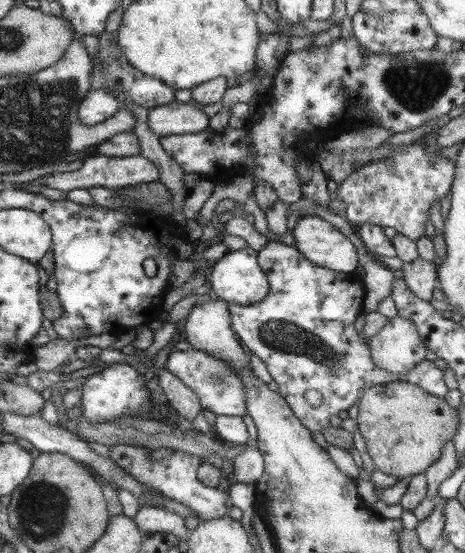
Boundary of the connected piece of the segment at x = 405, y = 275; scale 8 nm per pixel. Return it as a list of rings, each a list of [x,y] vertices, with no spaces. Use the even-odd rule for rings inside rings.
[[[417,257],[413,261],[403,262],[400,271],[402,281],[406,283],[413,296],[429,302],[437,278],[436,266],[433,262]]]

